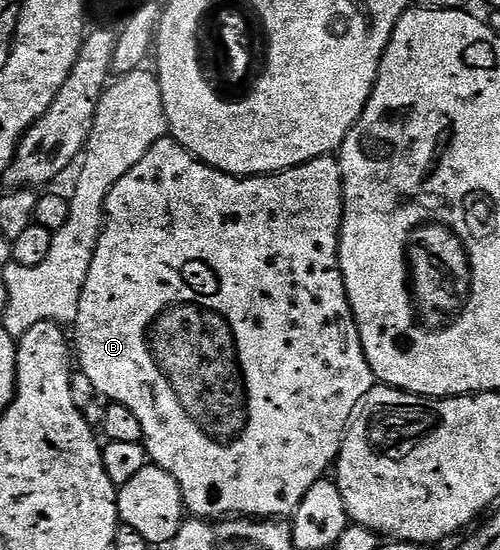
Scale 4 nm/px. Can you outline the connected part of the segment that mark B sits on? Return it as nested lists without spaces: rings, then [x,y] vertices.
[[[167,136],[152,144],[148,152],[144,152],[144,160],[132,168],[112,188],[112,192],[106,201],[106,212],[102,235],[98,241],[96,252],[92,256],[92,268],[88,268],[88,276],[84,280],[82,295],[78,301],[78,315],[72,323],[72,346],[76,351],[76,362],[80,365],[80,373],[92,380],[92,388],[95,395],[102,394],[111,403],[132,408],[136,420],[140,420],[142,429],[142,442],[146,447],[149,461],[153,465],[164,468],[180,484],[182,493],[182,505],[195,518],[207,520],[222,520],[227,516],[249,516],[255,520],[278,520],[283,516],[293,515],[298,509],[300,500],[312,488],[312,484],[323,481],[326,469],[333,467],[338,461],[338,453],[342,447],[342,438],[346,435],[346,427],[350,424],[350,417],[354,415],[354,409],[364,400],[368,391],[373,390],[376,379],[368,360],[364,356],[362,341],[358,335],[358,326],[354,322],[354,313],[350,311],[350,301],[346,295],[346,285],[342,279],[342,270],[338,266],[338,240],[342,236],[342,163],[337,157],[327,156],[308,160],[291,170],[282,170],[278,174],[259,174],[253,178],[240,178],[236,174],[226,174],[222,170],[212,168],[207,162],[201,162],[194,154],[188,153],[179,142]]]

